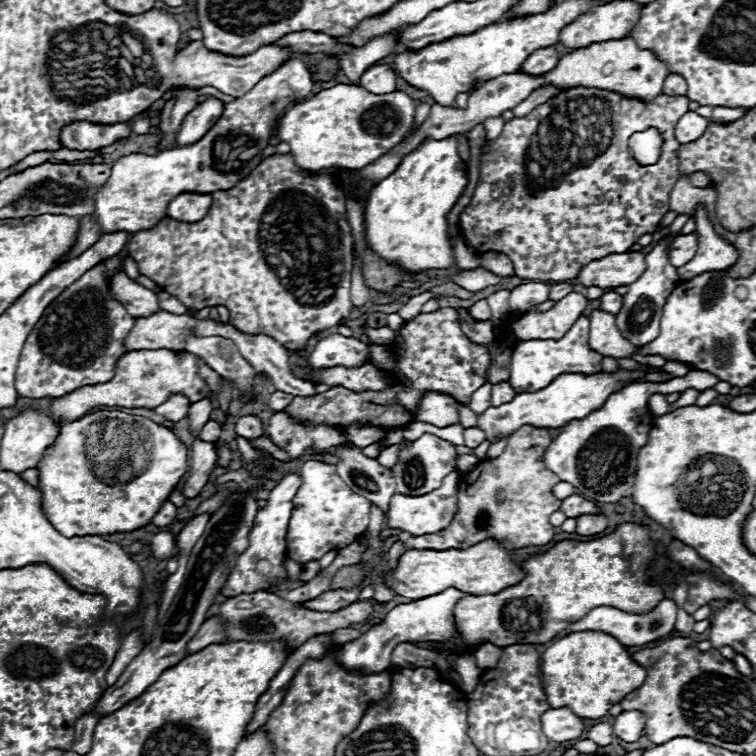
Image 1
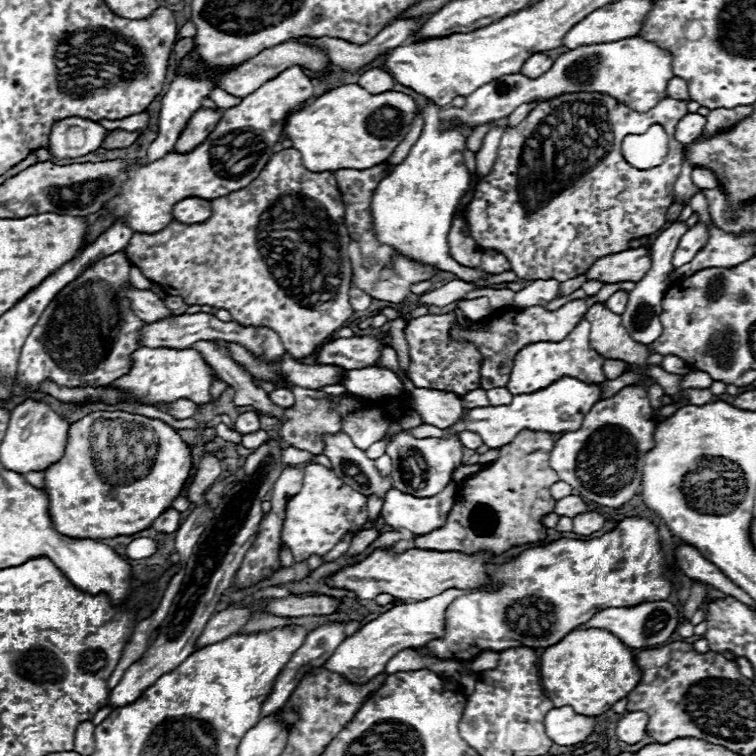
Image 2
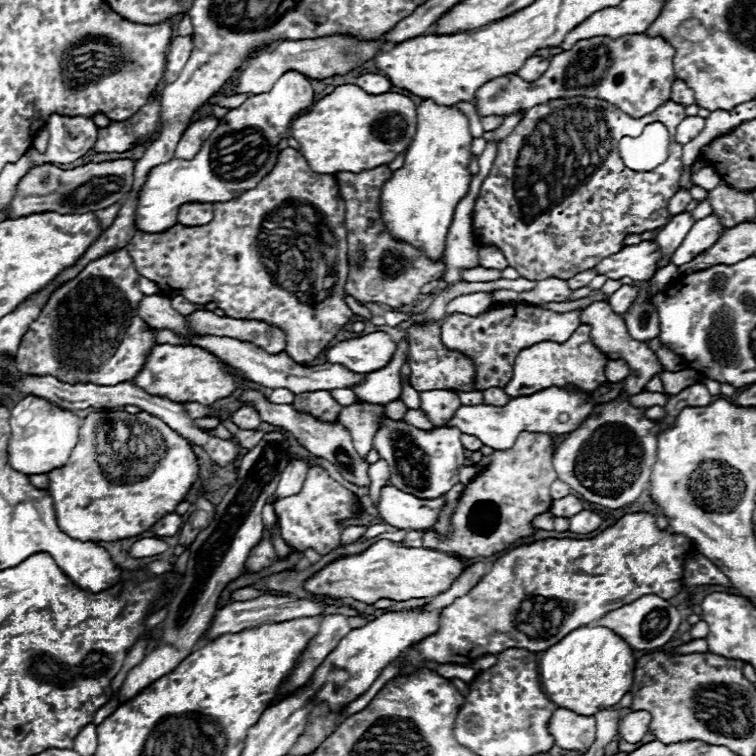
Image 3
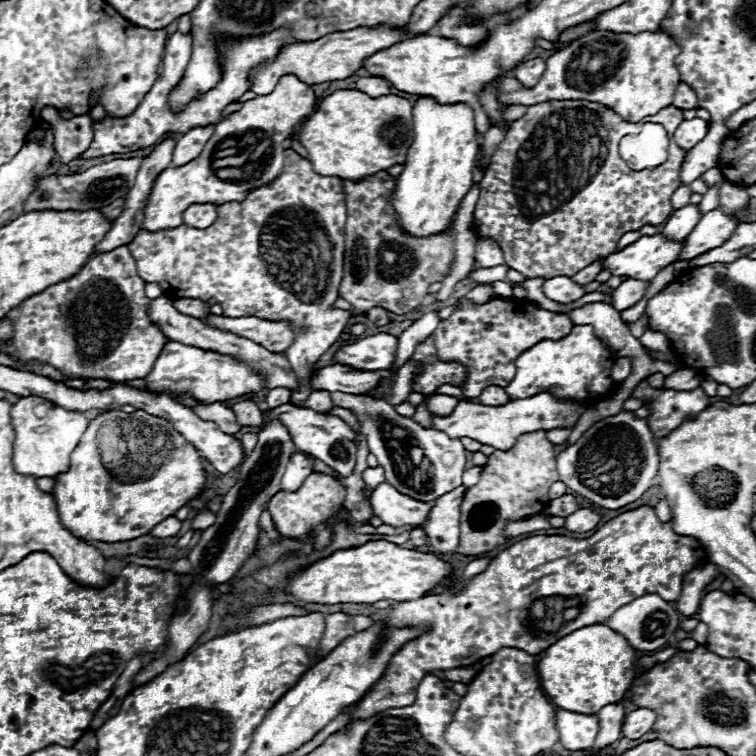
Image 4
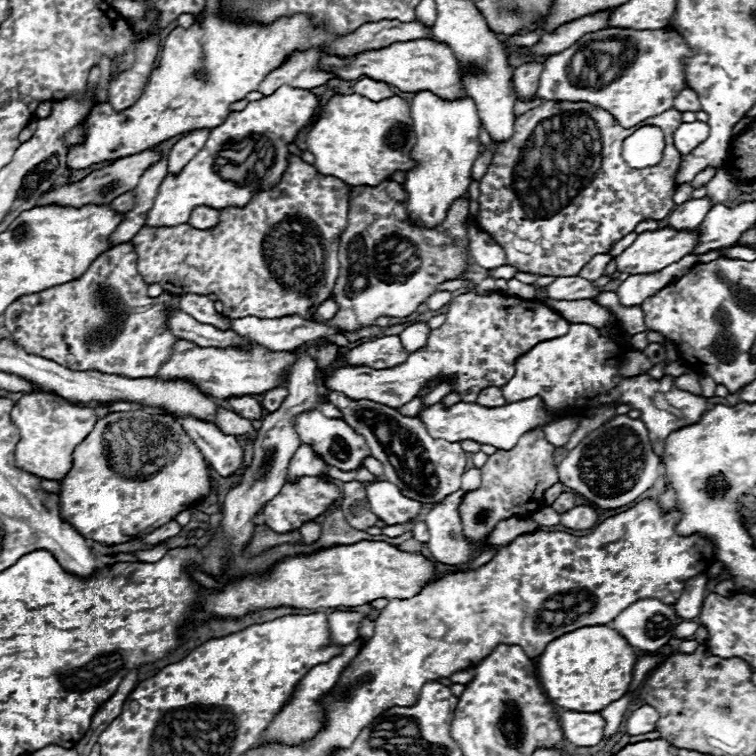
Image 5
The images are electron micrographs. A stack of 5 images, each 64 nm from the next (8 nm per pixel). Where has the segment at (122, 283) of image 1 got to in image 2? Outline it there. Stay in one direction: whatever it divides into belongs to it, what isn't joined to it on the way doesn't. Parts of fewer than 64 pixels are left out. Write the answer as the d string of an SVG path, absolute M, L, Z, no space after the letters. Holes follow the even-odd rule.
M130 288L128 290L128 298L132 300L132 310L134 314L142 320L142 322L158 322L158 320L164 320L166 316L174 316L170 312L170 308L166 308L164 300L150 292L150 290L136 290L136 288Z

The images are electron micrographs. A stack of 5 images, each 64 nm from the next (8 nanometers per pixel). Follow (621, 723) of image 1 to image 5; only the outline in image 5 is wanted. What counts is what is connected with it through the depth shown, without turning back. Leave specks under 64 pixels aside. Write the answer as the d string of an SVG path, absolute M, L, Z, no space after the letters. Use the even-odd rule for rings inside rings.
M644 704L640 706L638 710L634 710L628 720L626 720L626 732L636 736L636 734L646 734L646 732L652 732L656 728L656 722L658 722L660 714L656 708L652 708L650 704Z

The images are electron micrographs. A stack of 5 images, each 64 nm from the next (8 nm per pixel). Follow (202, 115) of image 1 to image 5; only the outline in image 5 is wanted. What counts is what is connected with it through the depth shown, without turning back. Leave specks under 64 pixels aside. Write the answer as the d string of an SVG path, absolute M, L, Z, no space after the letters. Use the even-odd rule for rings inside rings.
M192 130L188 136L178 140L170 150L168 150L168 172L178 176L182 168L202 150L210 130Z

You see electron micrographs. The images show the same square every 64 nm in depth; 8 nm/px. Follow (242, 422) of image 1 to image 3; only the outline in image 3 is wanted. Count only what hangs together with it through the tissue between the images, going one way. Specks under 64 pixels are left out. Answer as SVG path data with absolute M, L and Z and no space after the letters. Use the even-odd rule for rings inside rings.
M242 404L242 406L234 412L232 422L234 422L238 428L242 428L242 430L258 430L258 426L262 424L262 420L260 420L260 416L258 416L258 410L256 410L254 406L250 406L250 404Z

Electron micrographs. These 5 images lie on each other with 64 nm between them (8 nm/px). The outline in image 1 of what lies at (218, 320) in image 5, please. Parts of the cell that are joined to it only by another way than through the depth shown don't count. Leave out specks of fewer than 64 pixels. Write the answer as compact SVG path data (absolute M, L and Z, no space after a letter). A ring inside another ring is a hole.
M160 292L158 302L160 302L160 308L166 312L172 312L172 314L184 314L186 312L186 306L168 292Z

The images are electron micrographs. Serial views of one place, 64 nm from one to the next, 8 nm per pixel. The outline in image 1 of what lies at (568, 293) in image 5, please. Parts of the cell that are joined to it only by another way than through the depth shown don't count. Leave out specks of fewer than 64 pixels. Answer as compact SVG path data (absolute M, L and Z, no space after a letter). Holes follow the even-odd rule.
M526 282L526 284L520 284L516 286L512 292L510 292L510 310L514 314L518 312L524 312L532 306L538 306L542 302L548 300L550 296L550 288L552 288L554 282Z

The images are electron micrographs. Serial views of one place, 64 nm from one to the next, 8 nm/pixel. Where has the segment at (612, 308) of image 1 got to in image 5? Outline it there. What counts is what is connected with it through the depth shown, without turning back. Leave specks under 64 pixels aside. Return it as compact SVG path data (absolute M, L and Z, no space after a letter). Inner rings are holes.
M688 254L682 260L652 272L652 274L630 274L620 288L616 290L620 296L620 304L624 306L640 306L646 298L654 296L656 292L660 292L662 288L666 288L666 284L672 284L674 280L680 280L694 264L696 264L698 256L696 254Z

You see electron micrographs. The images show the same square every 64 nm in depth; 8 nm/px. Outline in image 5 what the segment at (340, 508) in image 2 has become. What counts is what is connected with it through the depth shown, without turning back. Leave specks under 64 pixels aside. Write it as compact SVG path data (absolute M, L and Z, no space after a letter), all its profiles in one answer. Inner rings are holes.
M302 476L298 482L286 482L282 486L282 492L264 504L262 518L264 518L264 524L268 528L272 528L274 532L290 532L290 530L300 528L304 522L314 520L316 516L324 514L338 496L340 496L338 488L330 482L326 482L324 478Z

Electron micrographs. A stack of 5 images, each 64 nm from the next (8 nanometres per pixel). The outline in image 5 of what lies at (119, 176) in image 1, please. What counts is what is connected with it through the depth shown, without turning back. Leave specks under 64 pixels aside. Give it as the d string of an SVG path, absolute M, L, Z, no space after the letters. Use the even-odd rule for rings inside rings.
M280 86L274 94L250 102L240 112L232 112L224 124L212 128L202 152L198 152L176 178L166 176L162 180L146 226L186 224L196 206L210 206L216 210L230 206L244 208L256 192L274 188L288 162L288 150L274 148L286 148L296 142L300 132L312 122L318 106L320 102L310 90Z

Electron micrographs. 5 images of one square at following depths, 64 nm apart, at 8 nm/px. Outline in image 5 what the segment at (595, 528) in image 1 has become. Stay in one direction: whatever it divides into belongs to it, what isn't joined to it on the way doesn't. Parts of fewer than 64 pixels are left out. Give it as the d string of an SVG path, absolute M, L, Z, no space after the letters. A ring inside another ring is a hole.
M574 506L570 512L560 514L560 522L572 530L586 530L598 522L598 514L590 506Z

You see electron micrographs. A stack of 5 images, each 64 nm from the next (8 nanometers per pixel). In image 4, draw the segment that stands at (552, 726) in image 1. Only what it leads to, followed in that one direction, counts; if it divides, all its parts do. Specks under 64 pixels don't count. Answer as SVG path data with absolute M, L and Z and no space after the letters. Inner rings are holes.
M568 710L556 712L556 726L560 732L560 742L568 750L590 748L598 736L598 716L596 714L578 714Z

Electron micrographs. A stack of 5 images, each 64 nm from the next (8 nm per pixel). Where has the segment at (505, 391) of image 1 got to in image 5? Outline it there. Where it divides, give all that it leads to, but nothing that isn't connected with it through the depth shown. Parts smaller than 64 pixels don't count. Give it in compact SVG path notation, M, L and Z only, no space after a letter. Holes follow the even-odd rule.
M484 388L480 394L478 394L478 404L486 404L486 408L500 408L502 404L506 404L504 396L502 396L502 390L500 388Z

